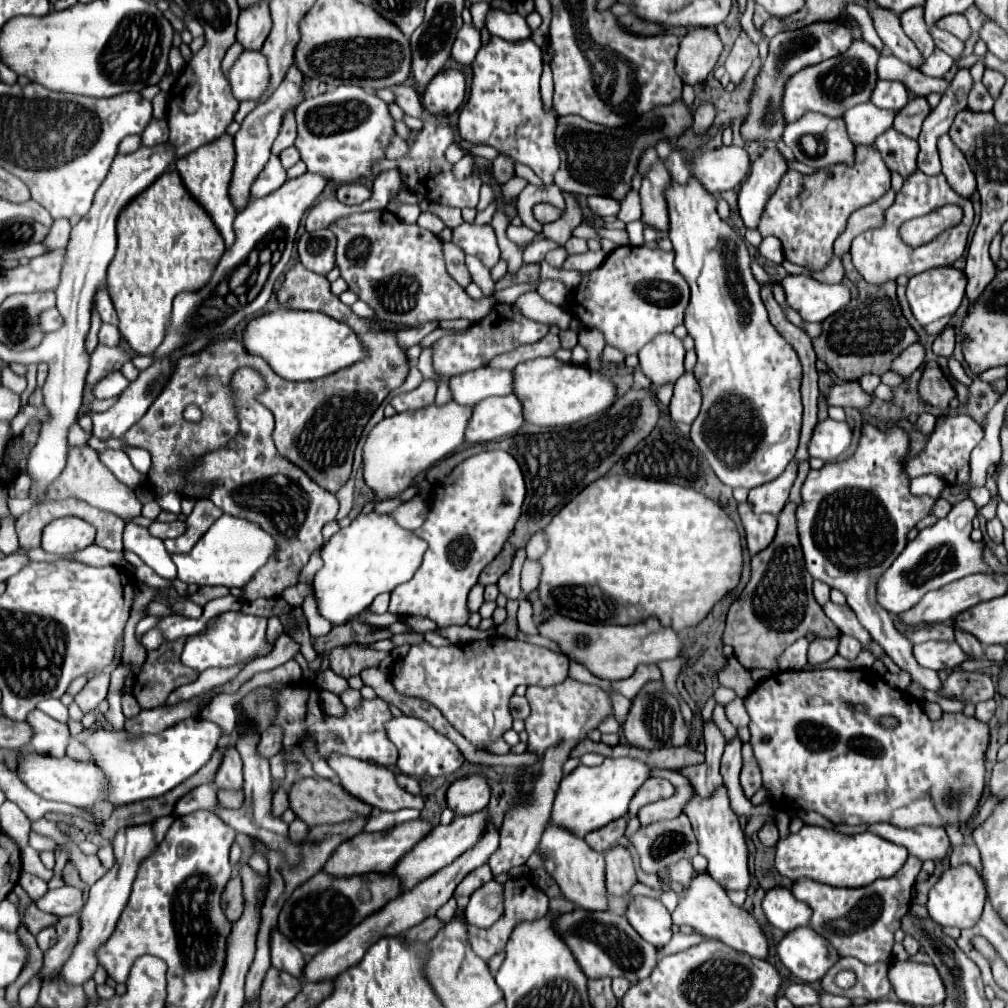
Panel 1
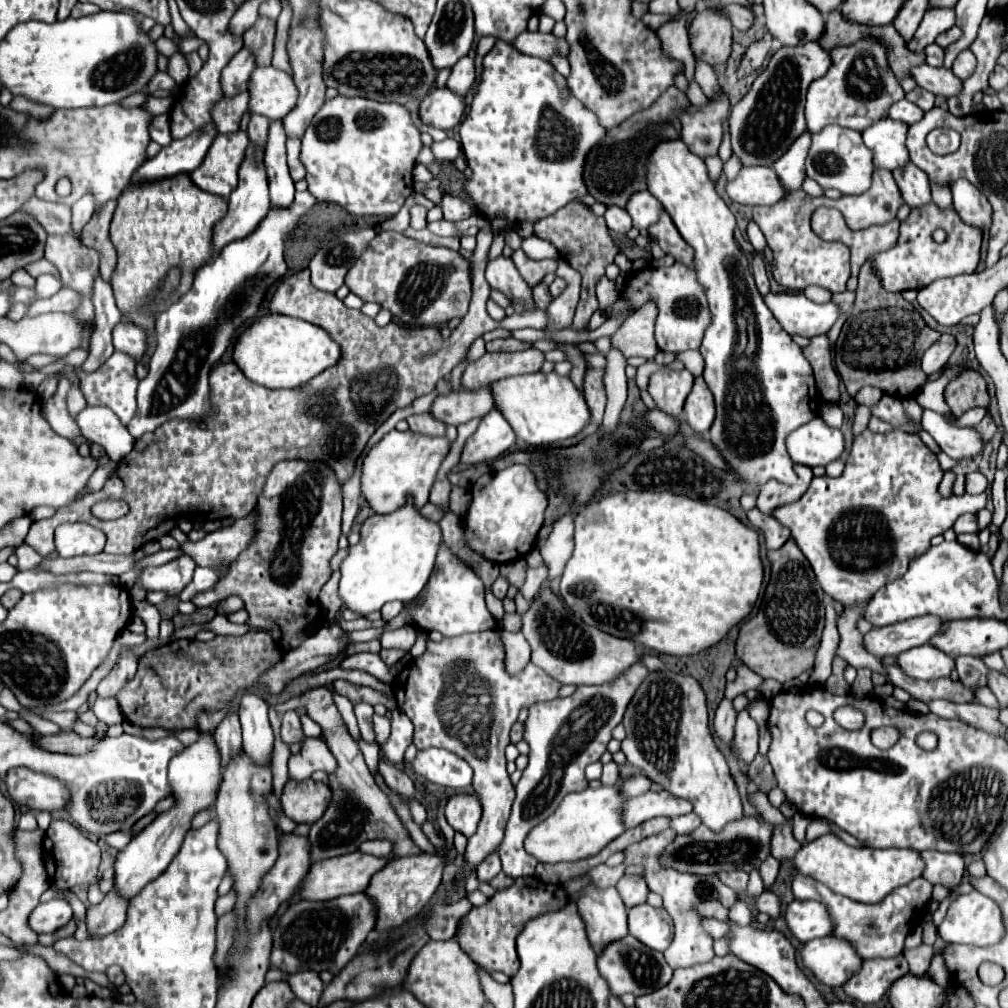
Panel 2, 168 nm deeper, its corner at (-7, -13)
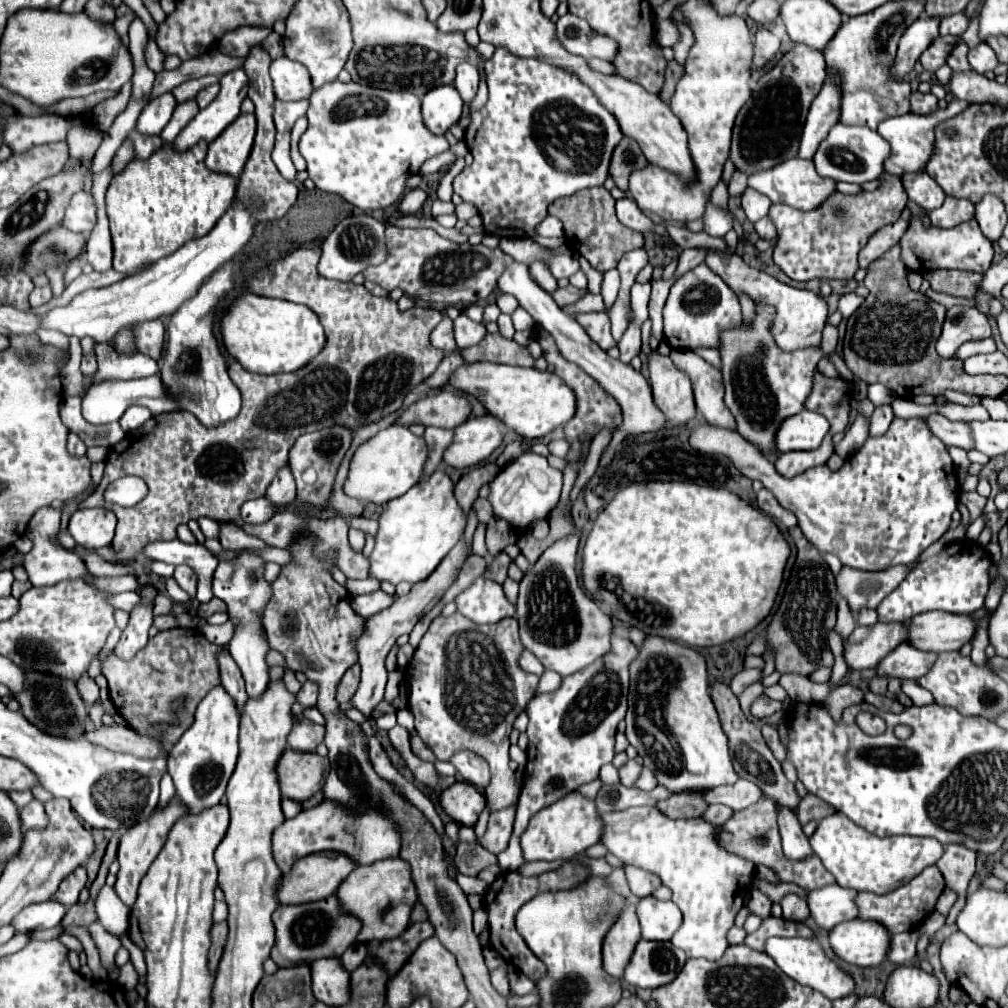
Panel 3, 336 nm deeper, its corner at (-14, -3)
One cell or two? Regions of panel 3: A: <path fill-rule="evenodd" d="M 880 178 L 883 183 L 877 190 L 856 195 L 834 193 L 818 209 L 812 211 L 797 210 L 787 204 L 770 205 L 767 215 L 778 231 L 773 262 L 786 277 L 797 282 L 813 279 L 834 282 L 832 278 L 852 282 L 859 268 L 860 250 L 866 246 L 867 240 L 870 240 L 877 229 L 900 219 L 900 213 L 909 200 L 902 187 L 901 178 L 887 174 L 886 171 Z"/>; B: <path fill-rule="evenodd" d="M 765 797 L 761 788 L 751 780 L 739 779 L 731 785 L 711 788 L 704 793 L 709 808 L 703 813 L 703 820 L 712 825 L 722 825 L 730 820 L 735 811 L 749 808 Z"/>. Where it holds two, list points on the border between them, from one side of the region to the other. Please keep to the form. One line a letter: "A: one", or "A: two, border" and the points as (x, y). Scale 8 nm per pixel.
A: one
B: two, border (709, 805), (723, 803), (735, 810)

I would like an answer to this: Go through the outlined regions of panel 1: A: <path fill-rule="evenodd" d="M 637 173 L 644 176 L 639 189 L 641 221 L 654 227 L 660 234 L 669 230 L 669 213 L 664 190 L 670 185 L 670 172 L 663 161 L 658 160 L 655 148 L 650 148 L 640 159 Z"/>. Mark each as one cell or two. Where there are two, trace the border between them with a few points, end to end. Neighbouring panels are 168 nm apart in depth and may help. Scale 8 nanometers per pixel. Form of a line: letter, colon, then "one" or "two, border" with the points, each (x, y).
A: one

